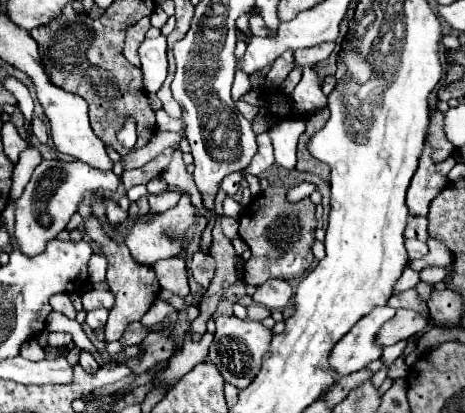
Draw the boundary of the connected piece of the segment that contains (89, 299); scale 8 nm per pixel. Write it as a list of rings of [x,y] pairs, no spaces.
[[[97,289],[87,291],[87,293],[81,295],[81,299],[83,299],[83,309],[85,309],[85,311],[91,311],[91,309],[95,309],[95,307],[111,309],[111,307],[113,307],[113,301],[115,301],[113,293],[111,293],[111,291],[103,291],[103,289],[101,289],[101,291],[97,291]]]

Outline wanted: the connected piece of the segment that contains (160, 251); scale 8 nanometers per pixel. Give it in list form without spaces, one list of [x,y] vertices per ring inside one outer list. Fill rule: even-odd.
[[[183,193],[179,203],[173,209],[159,213],[159,215],[151,215],[151,219],[147,219],[147,221],[135,221],[135,225],[125,233],[125,245],[137,263],[153,265],[159,259],[171,259],[185,251],[183,237],[189,227],[191,227],[189,225],[189,195]]]

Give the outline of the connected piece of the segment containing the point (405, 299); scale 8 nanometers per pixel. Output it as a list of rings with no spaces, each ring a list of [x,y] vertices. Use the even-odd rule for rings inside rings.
[[[409,289],[409,291],[403,291],[403,293],[399,293],[399,295],[393,295],[393,297],[387,301],[387,305],[391,305],[393,309],[415,309],[417,313],[423,313],[431,325],[437,325],[437,327],[445,327],[445,329],[449,329],[447,325],[439,325],[439,323],[431,321],[429,311],[427,311],[427,305],[421,301],[421,297],[415,293],[415,289]]]

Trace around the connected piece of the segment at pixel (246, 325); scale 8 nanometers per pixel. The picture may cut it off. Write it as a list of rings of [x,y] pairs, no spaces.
[[[235,315],[229,317],[217,317],[217,331],[213,337],[213,343],[209,347],[209,361],[219,369],[223,379],[237,389],[245,389],[255,375],[261,369],[261,357],[269,347],[269,341],[273,337],[273,329],[267,329],[259,321],[249,321],[249,319],[237,319]]]

